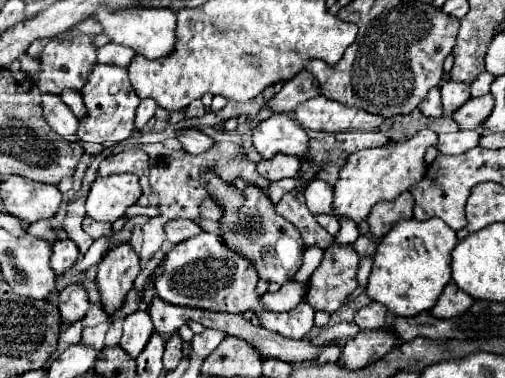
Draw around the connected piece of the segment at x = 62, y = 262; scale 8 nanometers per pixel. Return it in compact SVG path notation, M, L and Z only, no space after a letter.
M56 240L54 246L52 246L52 258L50 258L50 264L52 264L52 270L56 274L62 274L64 270L68 270L76 258L78 258L78 250L76 250L76 244L72 240Z

